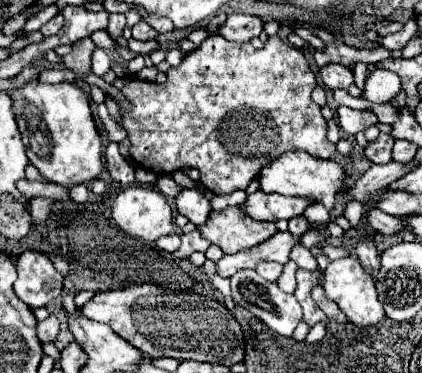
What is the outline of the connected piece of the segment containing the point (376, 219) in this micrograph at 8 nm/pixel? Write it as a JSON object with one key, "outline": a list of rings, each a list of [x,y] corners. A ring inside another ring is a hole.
{"outline":[[[370,209],[366,213],[368,225],[374,229],[374,233],[382,233],[382,235],[394,235],[404,231],[404,221],[396,219],[396,217],[388,217],[384,211],[380,209]]]}

